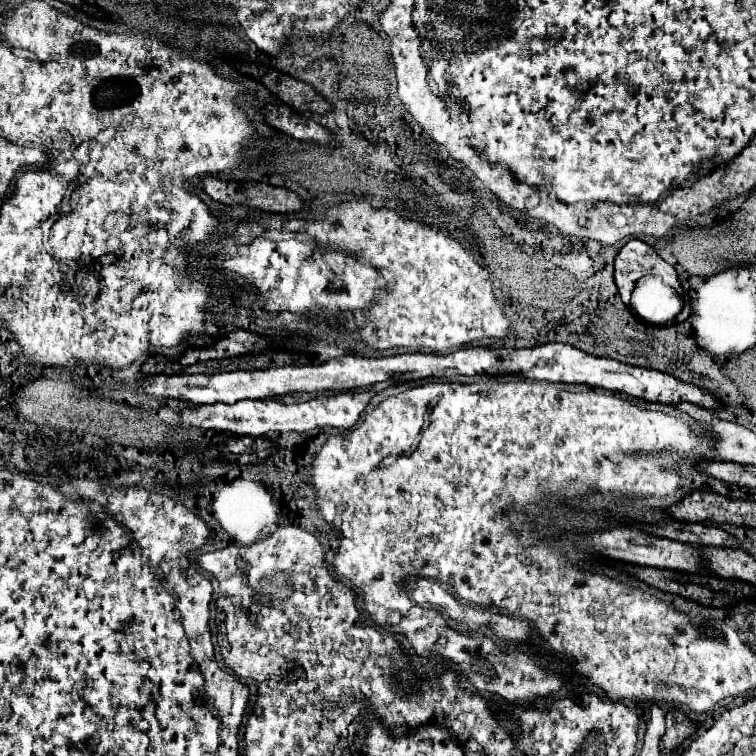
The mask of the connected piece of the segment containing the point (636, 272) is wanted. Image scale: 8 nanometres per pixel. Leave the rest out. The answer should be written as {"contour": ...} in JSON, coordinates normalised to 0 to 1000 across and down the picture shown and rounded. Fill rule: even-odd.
{"contour":[[[836,316],[812,340],[812,372],[828,403],[833,401],[831,398],[833,388],[828,388],[828,382],[836,382],[836,377],[849,364],[870,364],[876,366],[876,372],[881,372],[881,377],[902,385],[892,353],[886,353],[878,343],[873,343],[865,327],[860,327],[857,321],[847,316]]]}

